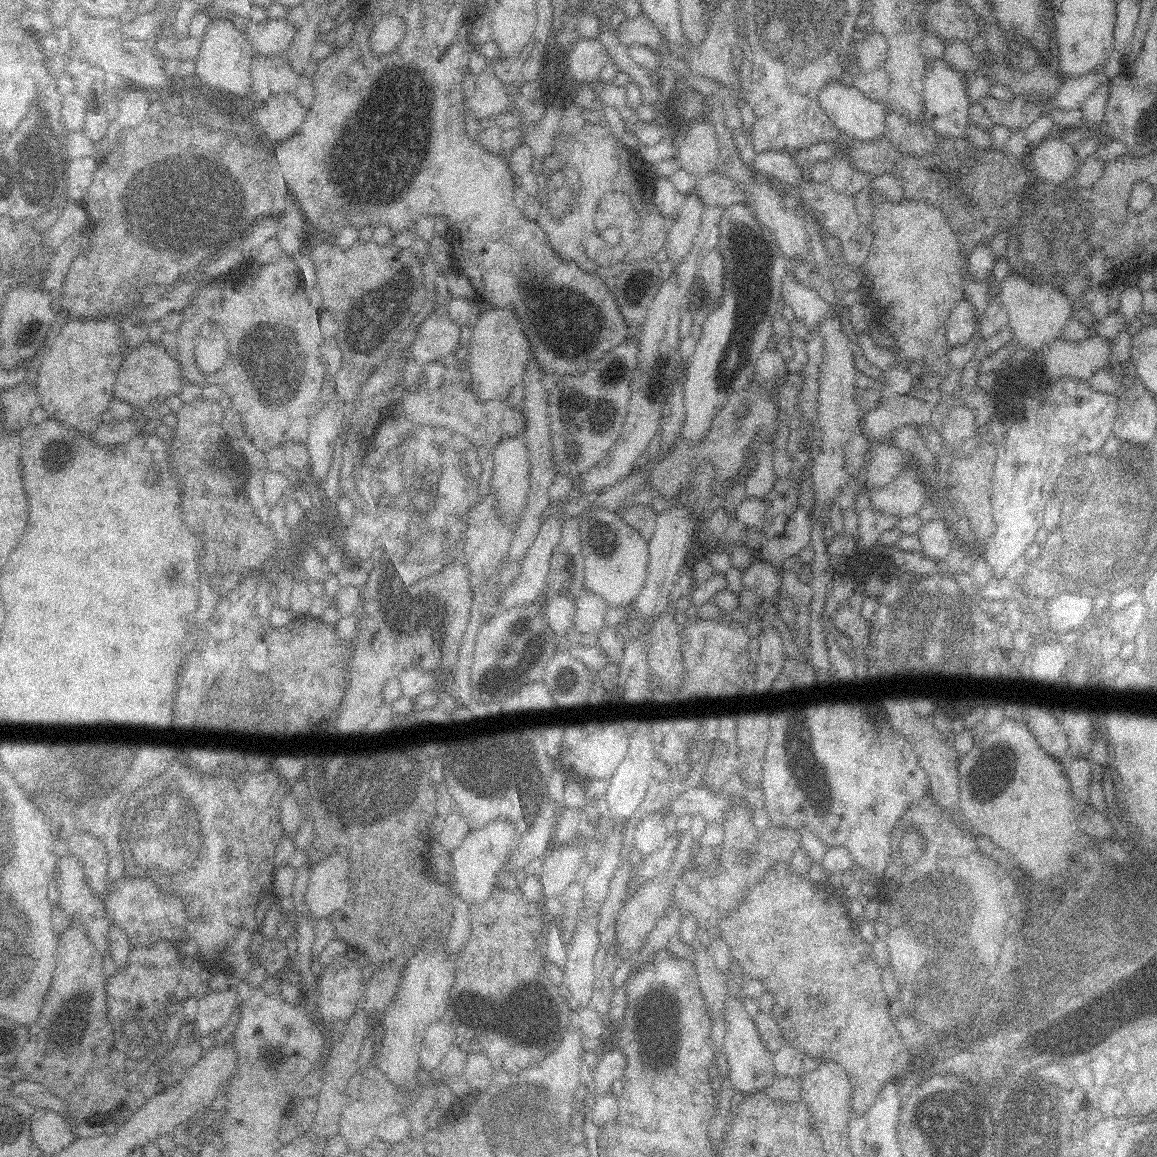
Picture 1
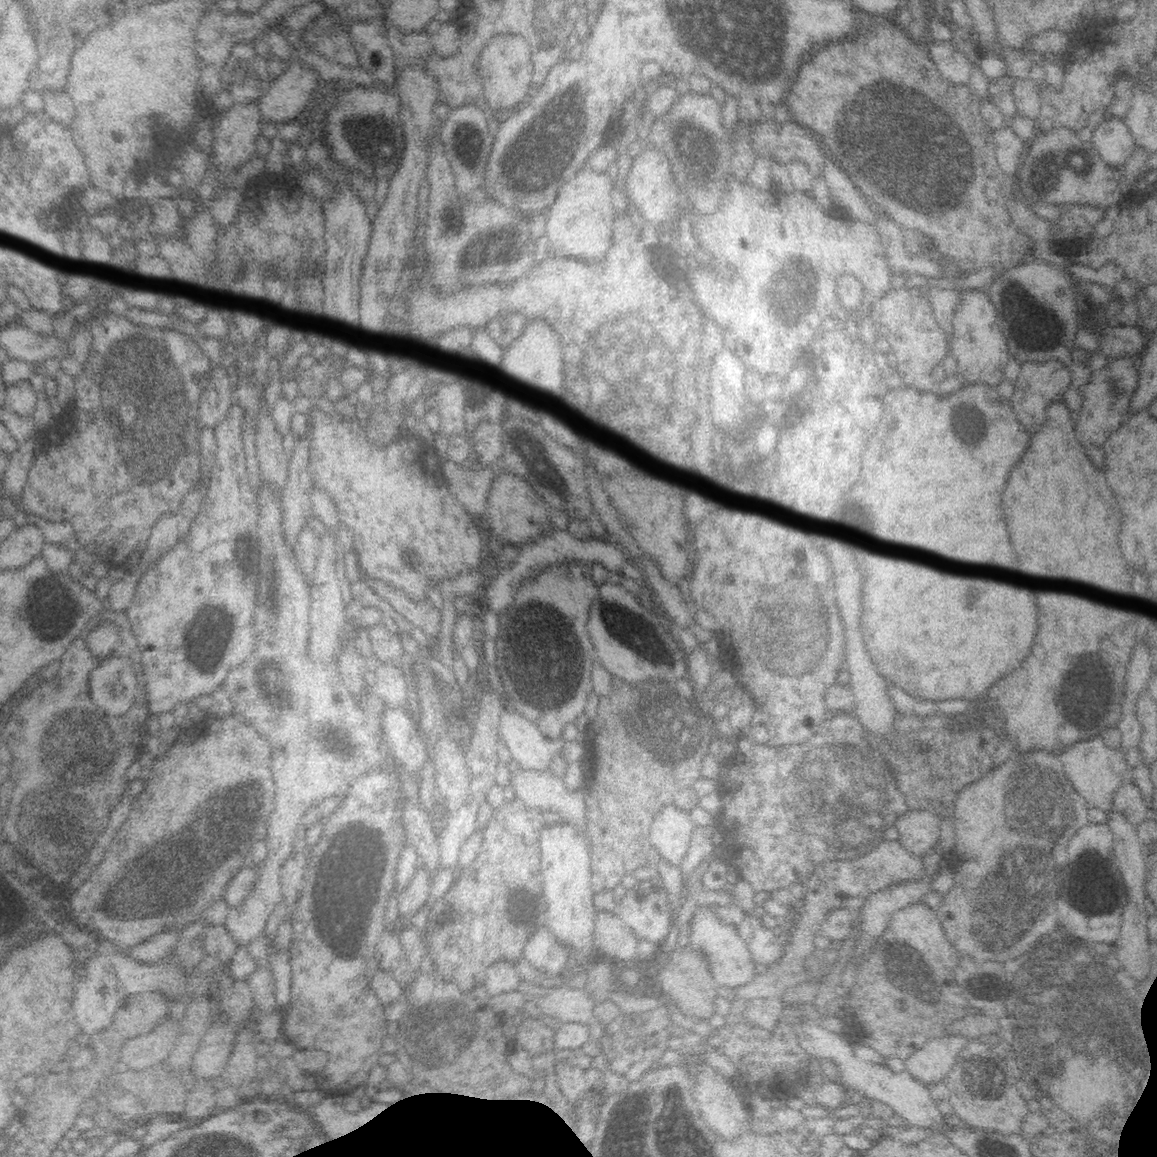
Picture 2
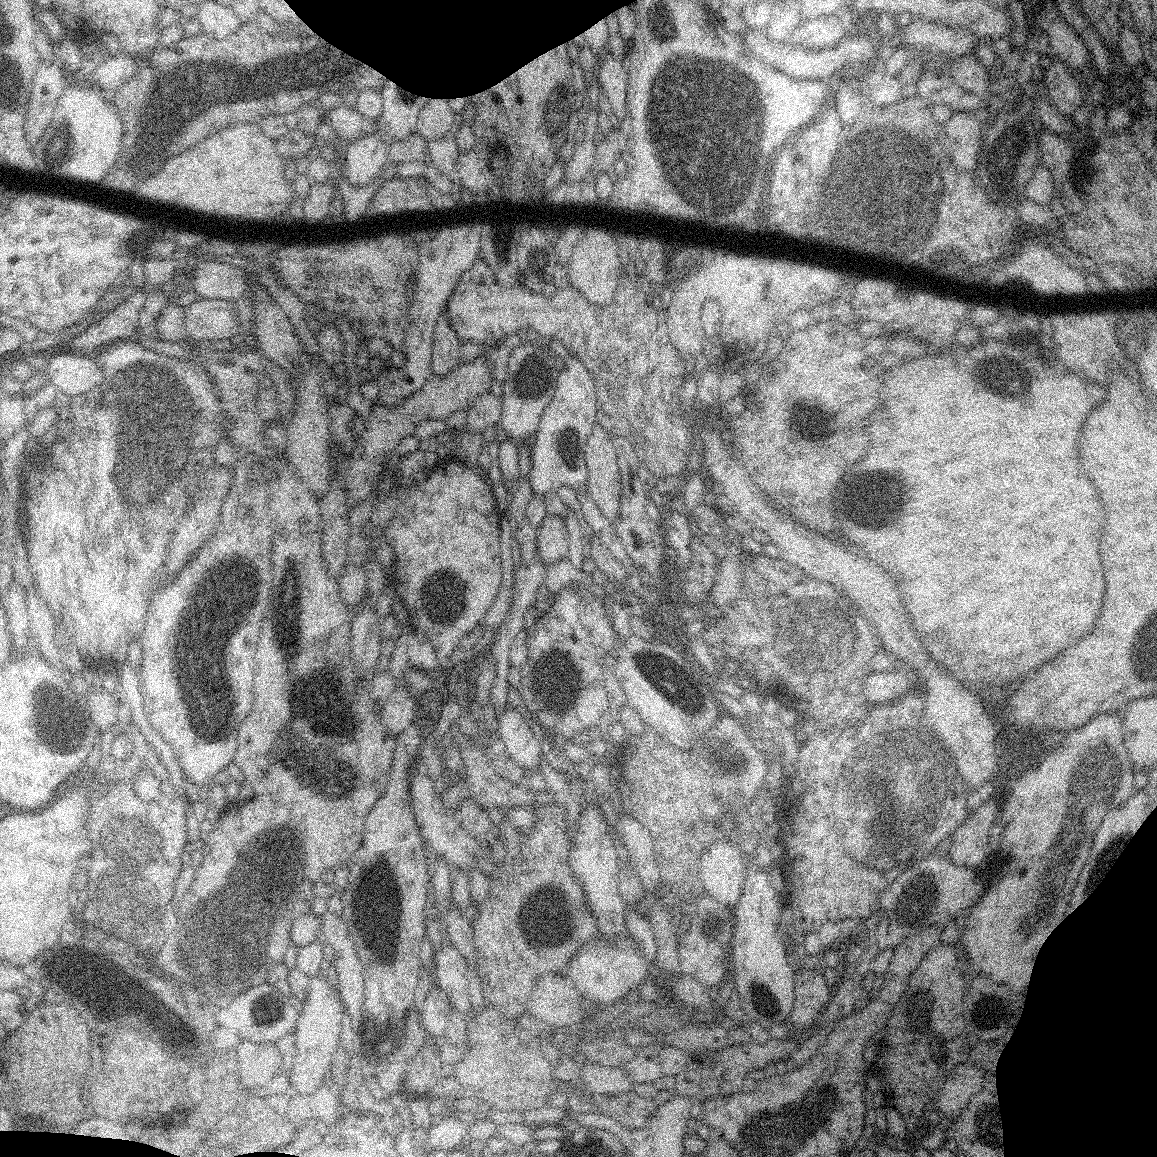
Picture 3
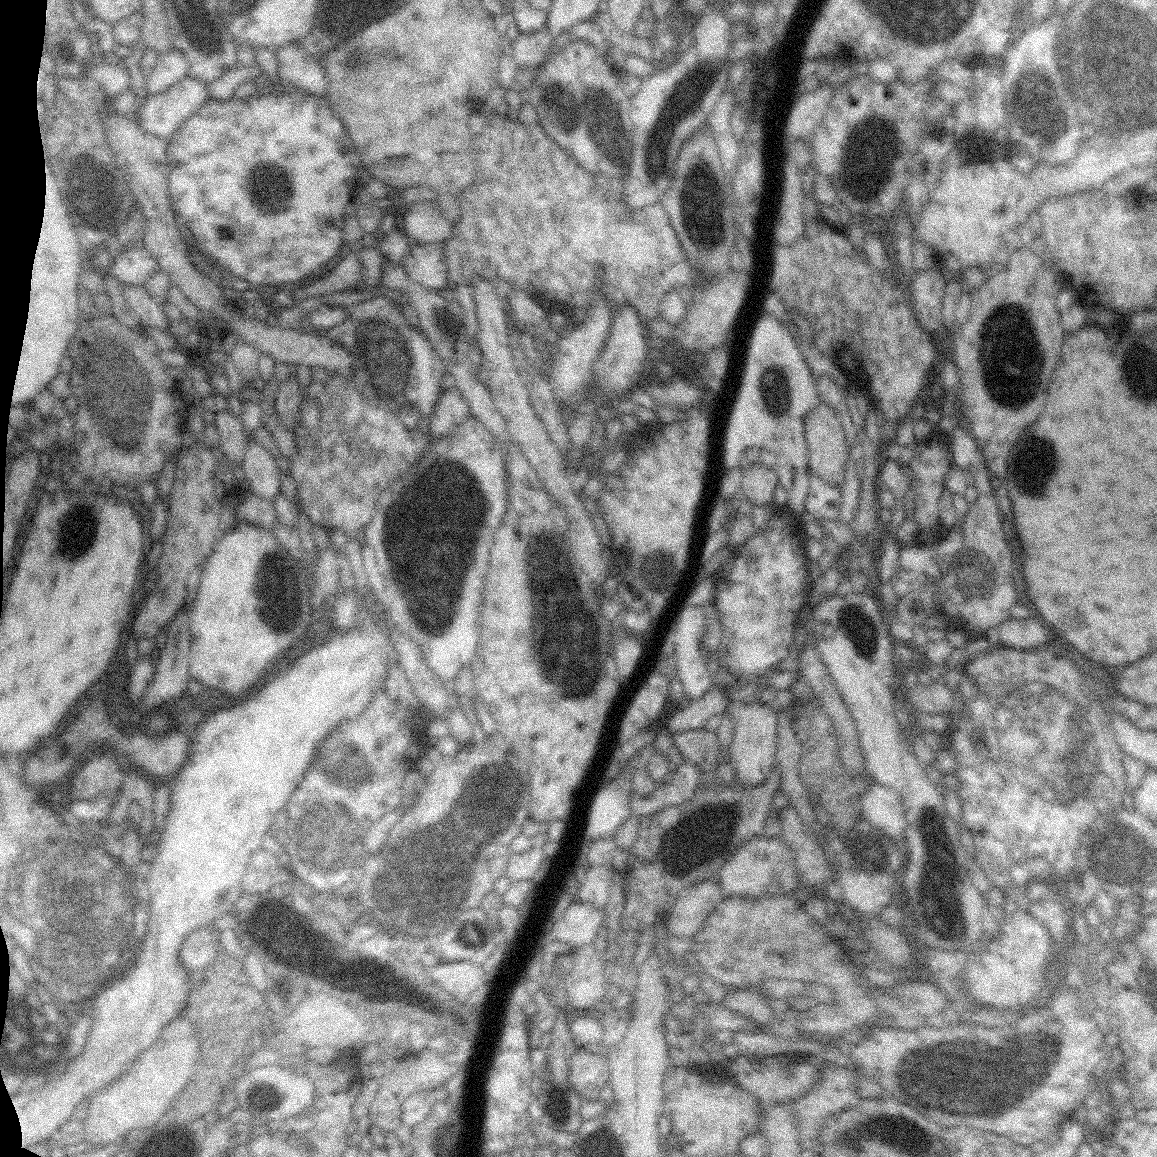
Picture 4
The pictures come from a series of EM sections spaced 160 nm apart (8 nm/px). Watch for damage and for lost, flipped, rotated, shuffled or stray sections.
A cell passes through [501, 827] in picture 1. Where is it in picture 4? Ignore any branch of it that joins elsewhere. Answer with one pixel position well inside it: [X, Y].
[692, 660]

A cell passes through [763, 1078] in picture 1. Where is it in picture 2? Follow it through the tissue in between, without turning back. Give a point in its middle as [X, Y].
[323, 744]

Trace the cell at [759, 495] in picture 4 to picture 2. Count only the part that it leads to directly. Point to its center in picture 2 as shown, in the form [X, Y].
[516, 512]

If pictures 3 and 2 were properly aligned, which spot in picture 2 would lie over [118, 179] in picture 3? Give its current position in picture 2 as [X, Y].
[41, 58]

